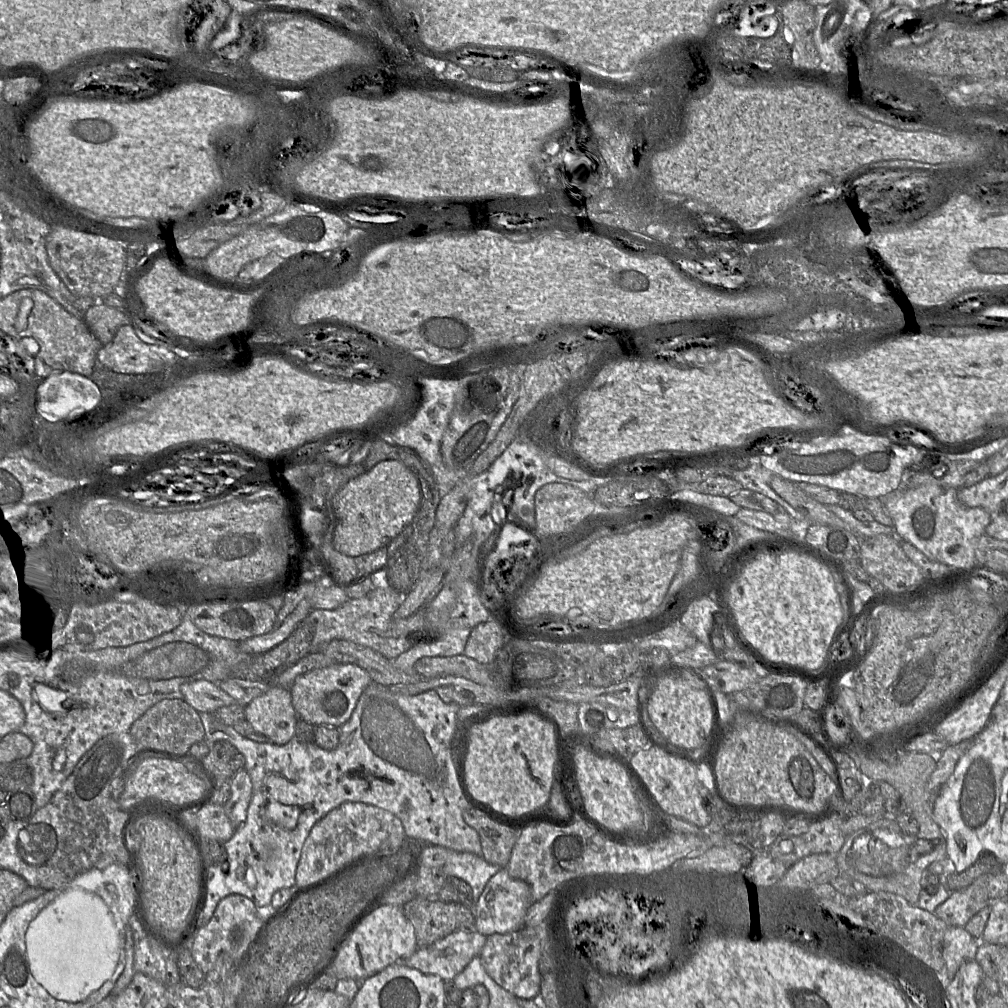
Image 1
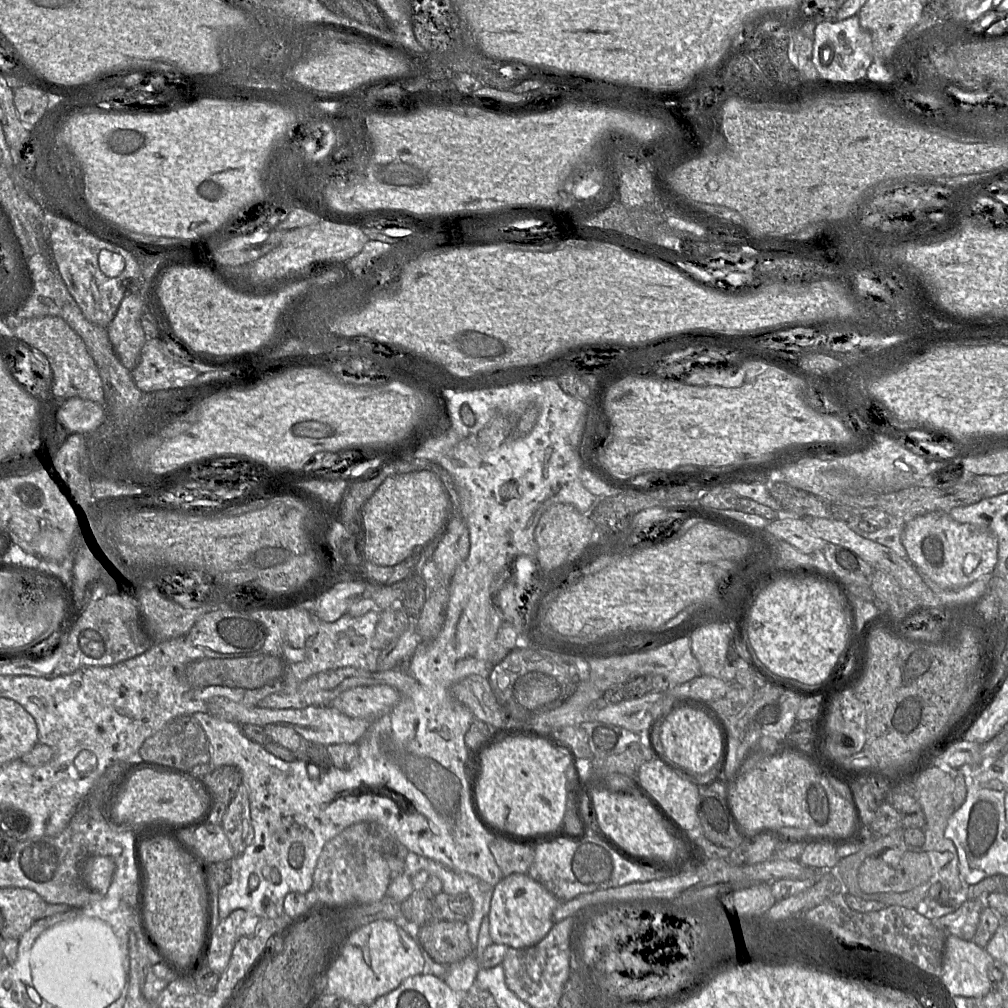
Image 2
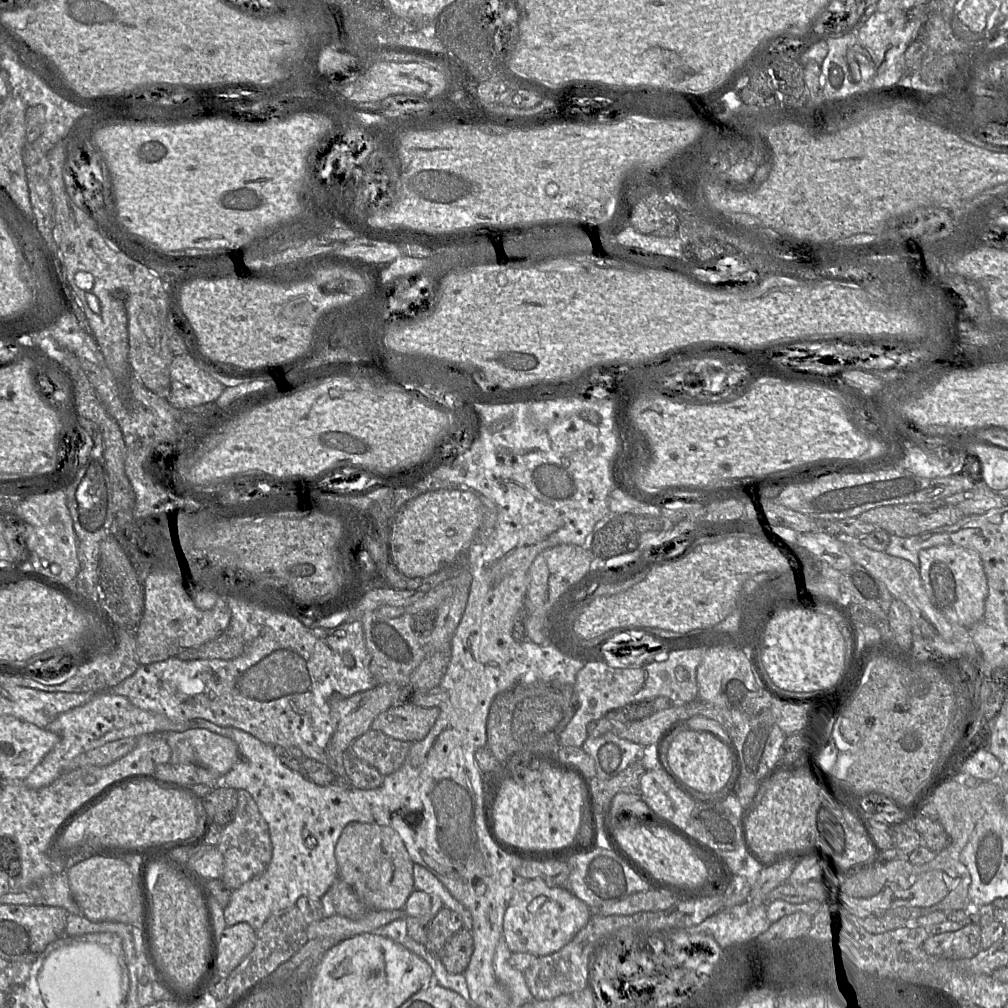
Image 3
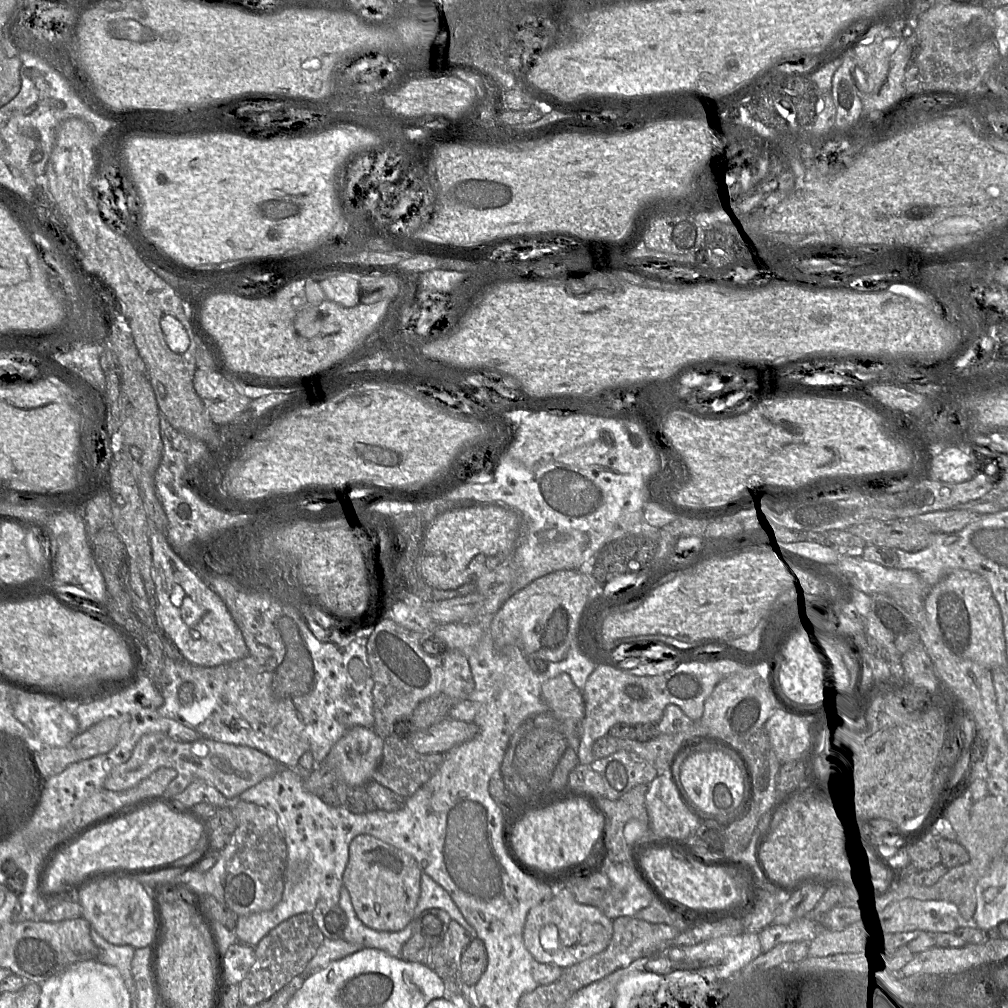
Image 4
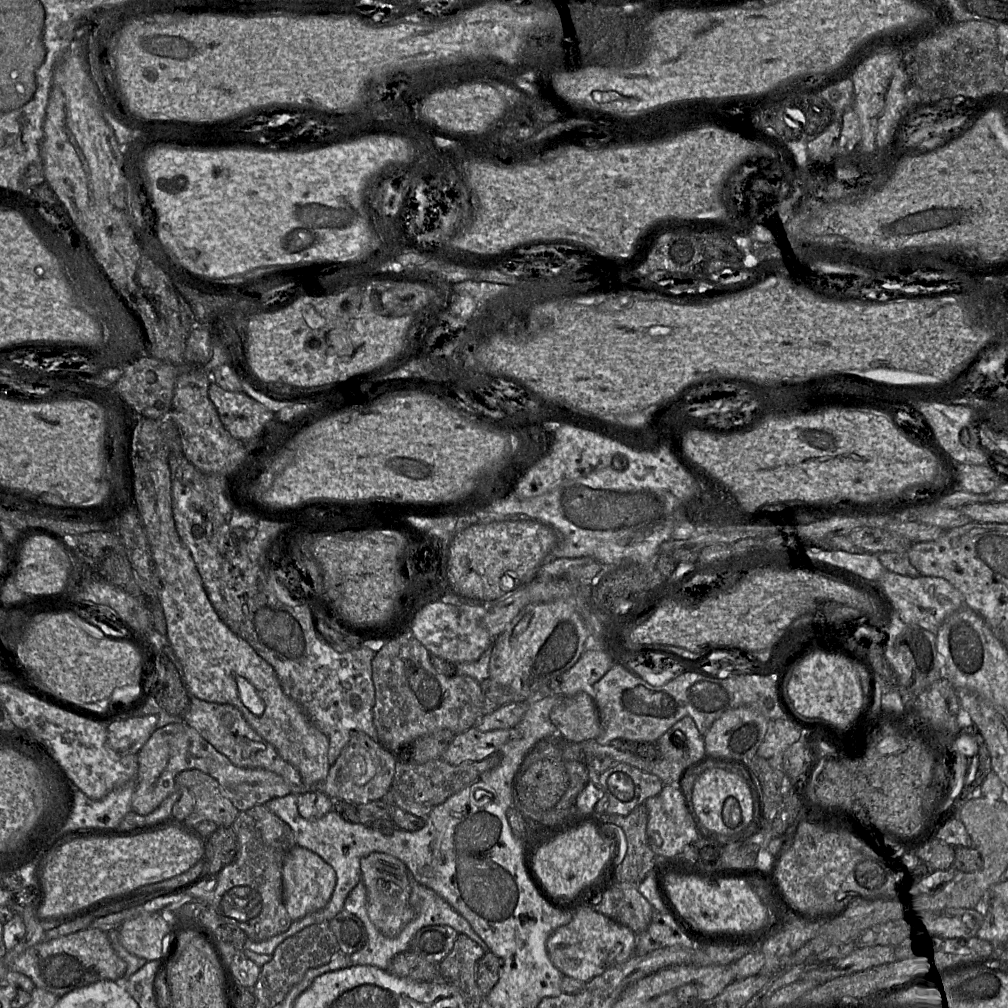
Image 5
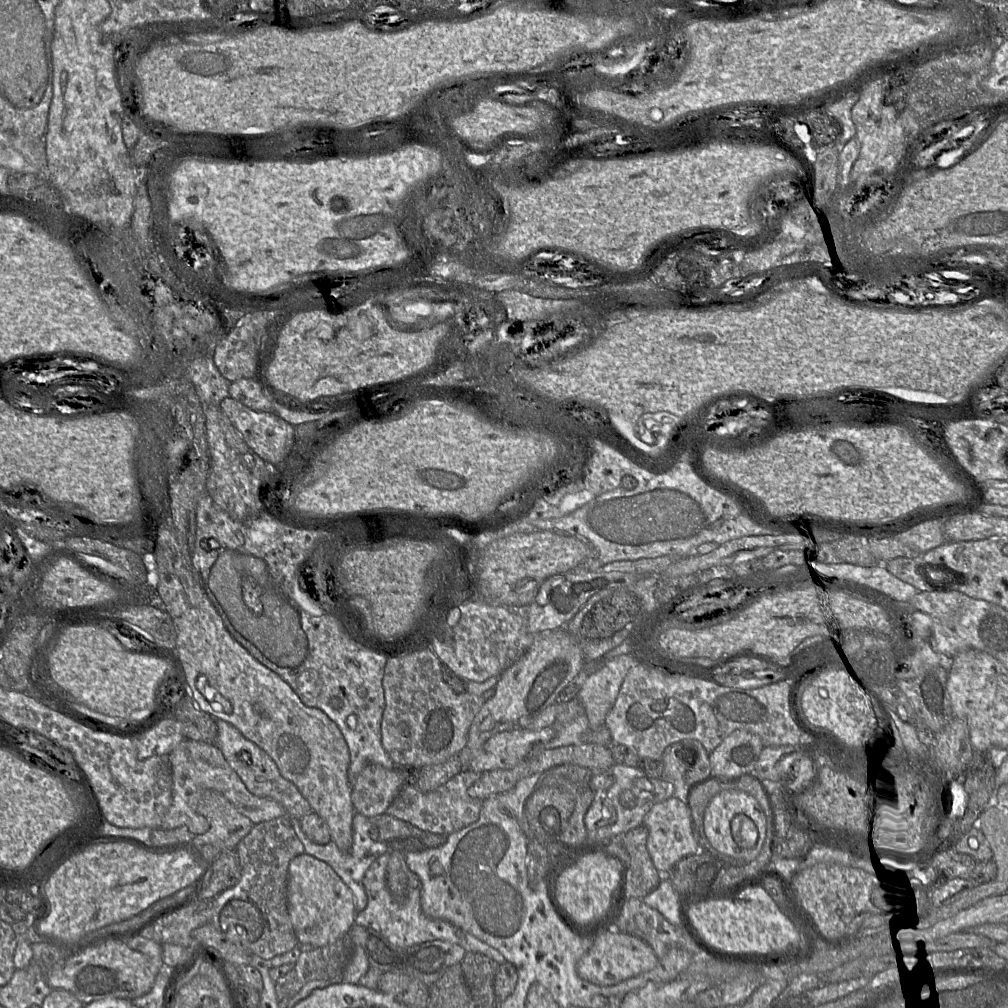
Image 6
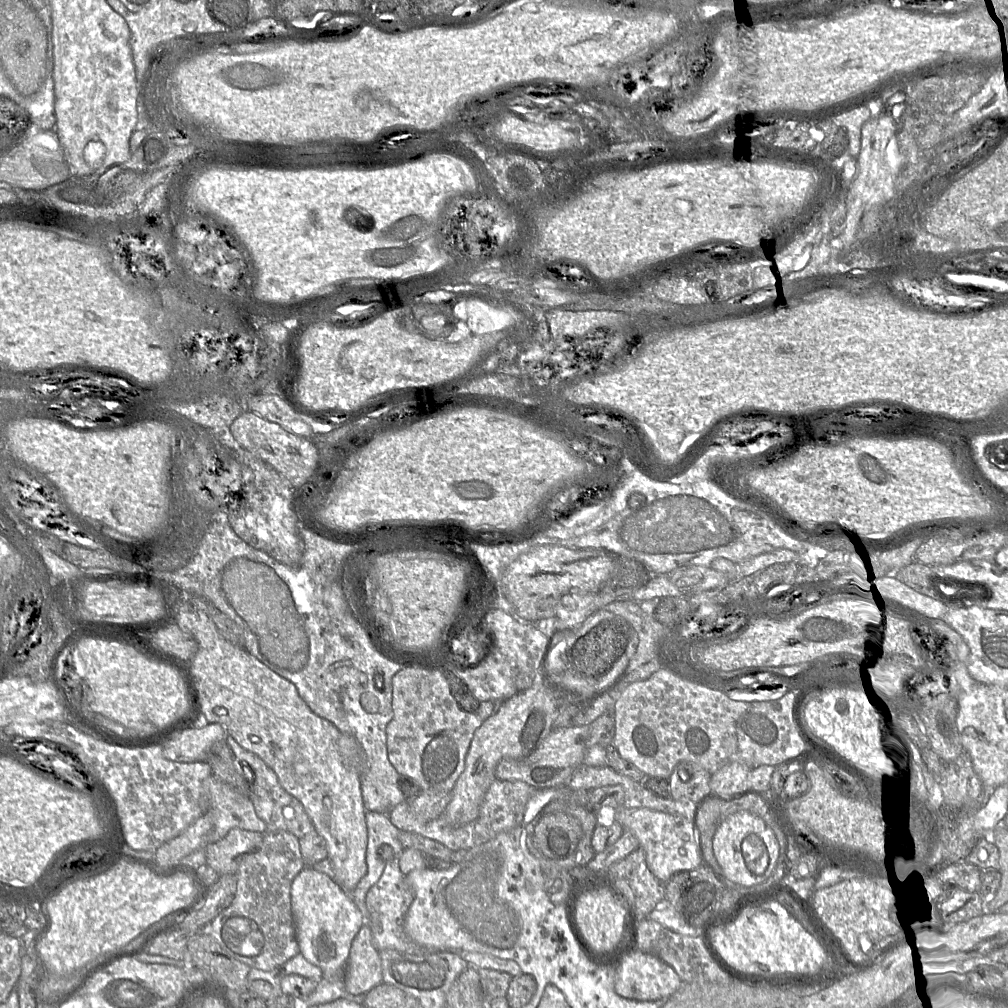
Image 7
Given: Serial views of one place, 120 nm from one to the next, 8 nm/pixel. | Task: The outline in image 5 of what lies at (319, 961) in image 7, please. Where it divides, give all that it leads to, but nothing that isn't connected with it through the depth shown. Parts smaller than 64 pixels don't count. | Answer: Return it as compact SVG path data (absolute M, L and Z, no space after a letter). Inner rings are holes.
M300 846L288 852L283 866L284 902L292 919L321 910L330 900L336 883L334 869L314 852Z

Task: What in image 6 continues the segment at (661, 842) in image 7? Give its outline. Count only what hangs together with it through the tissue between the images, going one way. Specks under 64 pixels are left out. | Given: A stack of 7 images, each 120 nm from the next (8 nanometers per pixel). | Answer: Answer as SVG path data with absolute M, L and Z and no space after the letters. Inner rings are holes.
M672 796L652 806L643 824L648 831L648 852L662 875L666 875L683 858L699 853L701 850L695 822L690 818L687 807L680 797Z

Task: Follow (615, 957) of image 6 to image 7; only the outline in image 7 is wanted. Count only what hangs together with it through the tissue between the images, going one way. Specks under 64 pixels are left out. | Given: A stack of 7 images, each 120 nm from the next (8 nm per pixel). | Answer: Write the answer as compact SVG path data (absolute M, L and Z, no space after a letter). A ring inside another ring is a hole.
M639 949L626 954L614 970L616 991L625 998L637 1001L665 1001L682 985L682 980L675 970L658 957Z

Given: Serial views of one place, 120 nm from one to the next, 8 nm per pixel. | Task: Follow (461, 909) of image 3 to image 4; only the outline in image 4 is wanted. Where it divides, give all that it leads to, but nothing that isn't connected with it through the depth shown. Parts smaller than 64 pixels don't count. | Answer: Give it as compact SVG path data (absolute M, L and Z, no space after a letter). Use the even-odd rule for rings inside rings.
M424 872L420 875L420 885L420 897L414 916L418 916L426 909L442 909L448 913L451 919L465 928L472 938L478 938L472 925L464 918L455 902L443 887Z

